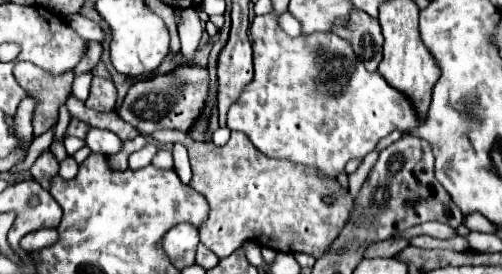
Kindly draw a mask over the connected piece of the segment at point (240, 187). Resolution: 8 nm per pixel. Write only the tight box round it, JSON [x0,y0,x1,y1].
[149,130,353,258]

